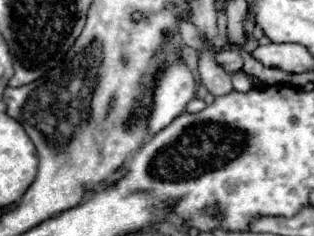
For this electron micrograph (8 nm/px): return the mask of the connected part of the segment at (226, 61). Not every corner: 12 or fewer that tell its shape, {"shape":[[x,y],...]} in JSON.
{"shape":[[236,51],[216,53],[216,63],[234,73],[242,69],[242,57]]}

